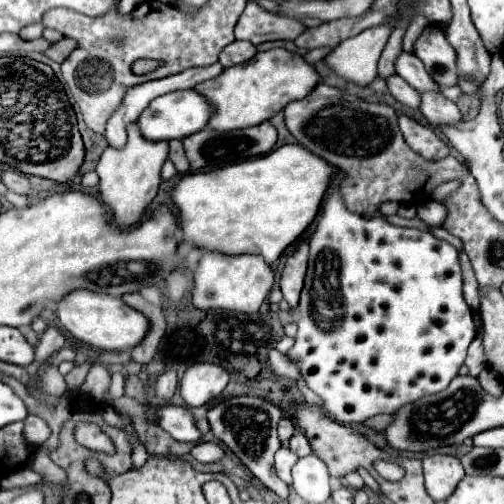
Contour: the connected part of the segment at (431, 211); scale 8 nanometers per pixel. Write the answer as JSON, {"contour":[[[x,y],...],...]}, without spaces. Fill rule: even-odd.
{"contour":[[[422,203],[418,207],[418,217],[432,227],[440,227],[446,219],[446,207],[442,203]]]}

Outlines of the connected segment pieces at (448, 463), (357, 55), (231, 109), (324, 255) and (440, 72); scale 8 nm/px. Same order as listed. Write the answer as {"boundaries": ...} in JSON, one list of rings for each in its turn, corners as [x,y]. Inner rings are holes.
{"boundaries":[[[[432,455],[424,457],[424,485],[428,495],[435,502],[445,501],[460,479],[464,479],[464,469],[458,457],[452,455]]],[[[392,23],[376,25],[342,41],[328,57],[326,63],[334,69],[336,75],[358,83],[370,85],[378,75],[376,65],[384,45],[388,43],[388,35],[392,33]]],[[[270,49],[256,53],[254,59],[242,65],[224,69],[216,79],[196,85],[196,91],[214,101],[216,113],[210,119],[208,127],[218,131],[232,131],[272,119],[290,101],[304,99],[304,95],[312,93],[312,87],[316,87],[316,83],[320,83],[320,75],[310,63],[304,61],[304,57],[286,49]]],[[[330,189],[322,213],[316,223],[316,231],[310,237],[310,261],[308,261],[308,273],[302,289],[300,303],[296,307],[296,317],[298,317],[298,333],[294,347],[286,353],[288,359],[292,359],[300,367],[300,375],[306,381],[308,389],[312,389],[322,403],[322,409],[326,411],[328,417],[336,419],[338,423],[350,425],[350,423],[362,423],[378,413],[392,413],[398,411],[406,403],[414,403],[416,399],[424,395],[432,395],[436,391],[444,391],[448,383],[458,375],[458,369],[464,365],[466,359],[466,349],[476,337],[476,325],[472,319],[472,309],[466,305],[462,297],[462,269],[458,263],[458,251],[446,243],[436,239],[428,231],[420,229],[408,229],[408,227],[398,227],[388,223],[383,216],[375,215],[371,217],[360,217],[354,215],[344,207],[344,201],[340,197],[338,189]]],[[[436,25],[426,27],[416,39],[414,55],[424,63],[436,83],[456,85],[456,51]]]]}

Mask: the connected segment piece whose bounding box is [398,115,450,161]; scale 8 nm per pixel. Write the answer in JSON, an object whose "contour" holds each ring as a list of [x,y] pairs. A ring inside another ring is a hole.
{"contour":[[[400,115],[398,121],[400,121],[400,131],[402,131],[406,143],[416,153],[420,153],[426,161],[440,161],[450,153],[448,145],[430,127],[422,127],[420,123],[412,121],[406,115]]]}

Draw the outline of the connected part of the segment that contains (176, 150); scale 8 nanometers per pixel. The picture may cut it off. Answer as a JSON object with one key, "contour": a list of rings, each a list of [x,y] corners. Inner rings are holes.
{"contour":[[[178,139],[170,141],[170,155],[168,155],[168,159],[176,165],[178,173],[182,173],[182,175],[188,173],[190,165],[188,165],[188,159],[186,159],[186,155],[184,155],[184,147],[182,147],[182,143],[180,143]]]}

